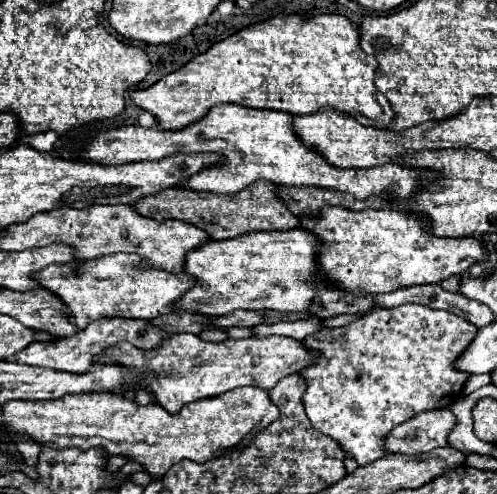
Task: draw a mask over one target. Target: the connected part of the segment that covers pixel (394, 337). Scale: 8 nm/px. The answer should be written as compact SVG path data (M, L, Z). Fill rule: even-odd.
M403 304L397 308L375 308L371 314L351 322L343 328L325 328L305 338L305 344L313 350L321 350L317 364L301 370L307 380L307 392L303 394L305 412L319 432L337 440L341 448L359 464L367 466L387 456L387 434L405 420L425 410L439 410L451 406L469 374L455 368L457 358L477 336L477 326L453 316L453 312L425 308L421 304Z

